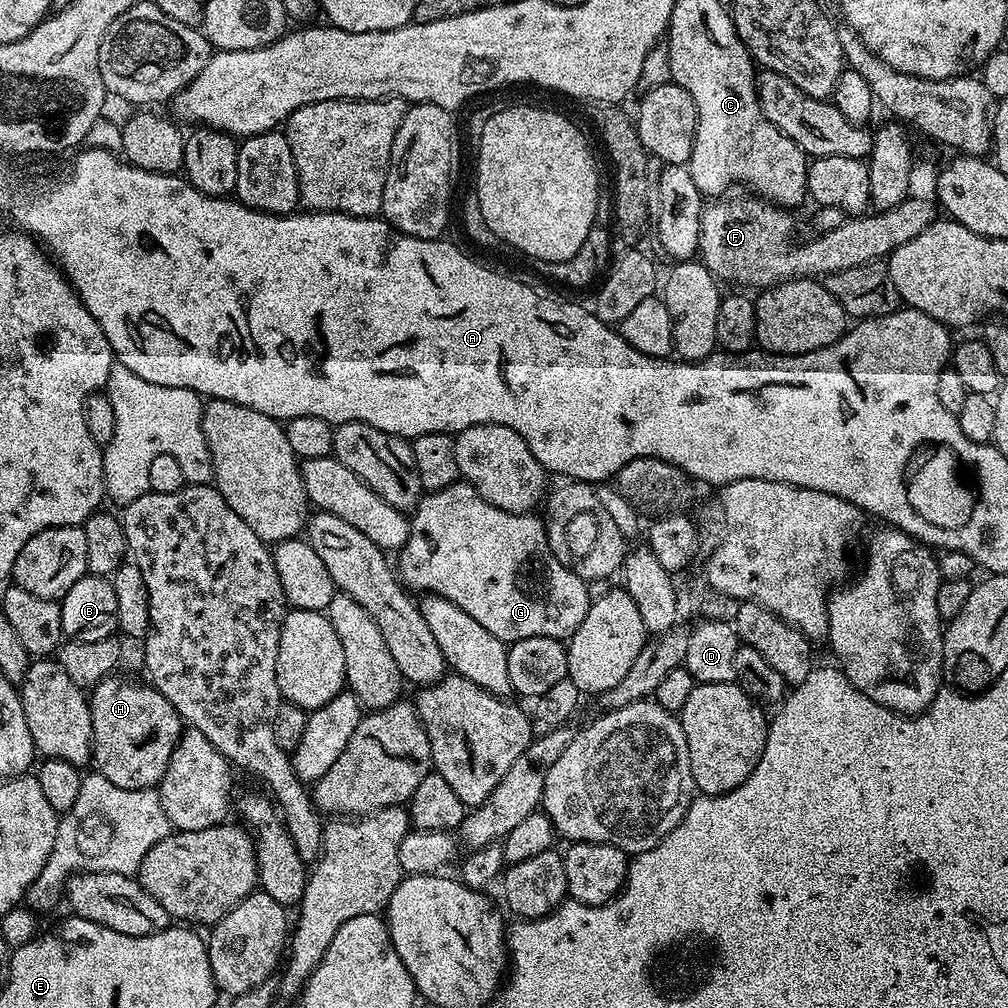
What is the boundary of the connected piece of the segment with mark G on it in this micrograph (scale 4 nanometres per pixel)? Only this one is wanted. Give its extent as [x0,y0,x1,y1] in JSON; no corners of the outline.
[398,482,590,644]

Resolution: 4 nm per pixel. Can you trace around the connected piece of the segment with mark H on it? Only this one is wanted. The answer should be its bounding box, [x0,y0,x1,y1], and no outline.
[88,674,180,790]

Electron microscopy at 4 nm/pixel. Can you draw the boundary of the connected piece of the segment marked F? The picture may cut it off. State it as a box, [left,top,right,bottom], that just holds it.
[699,194,938,290]

